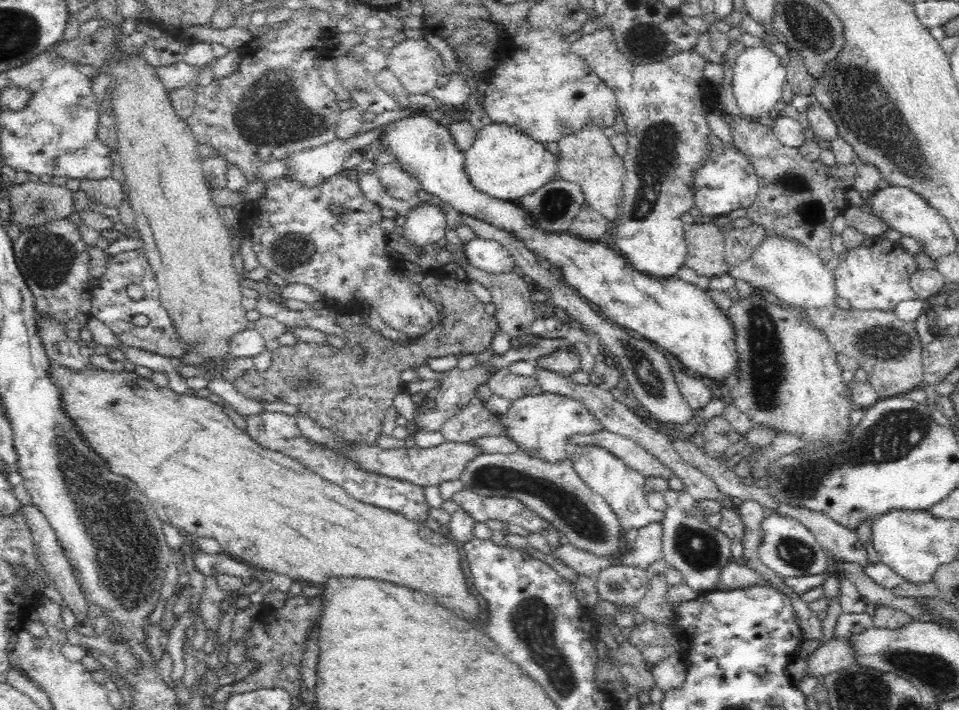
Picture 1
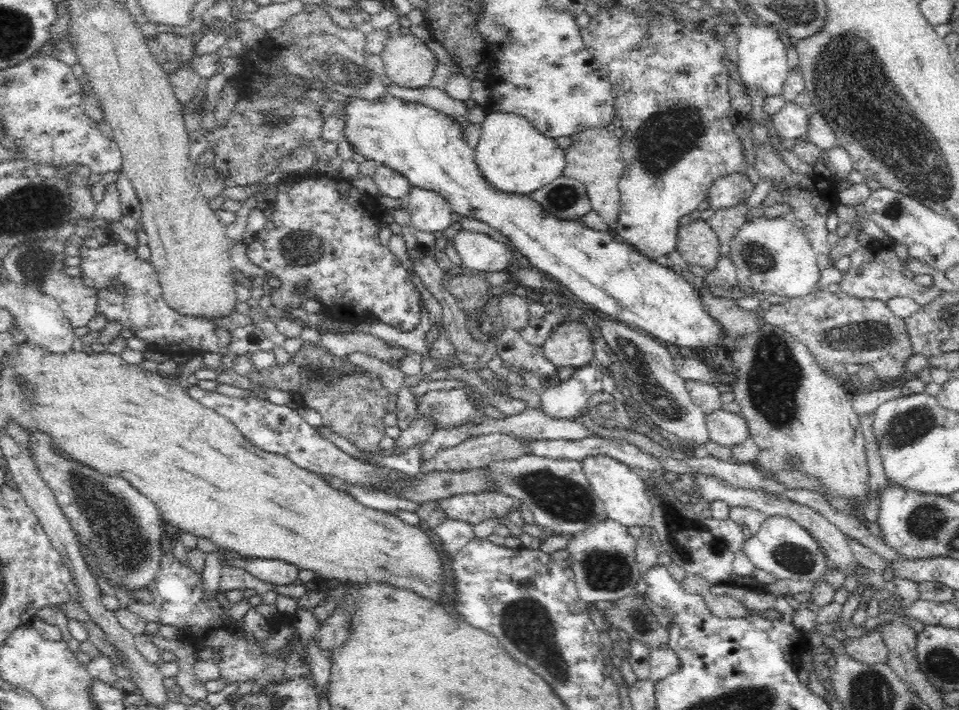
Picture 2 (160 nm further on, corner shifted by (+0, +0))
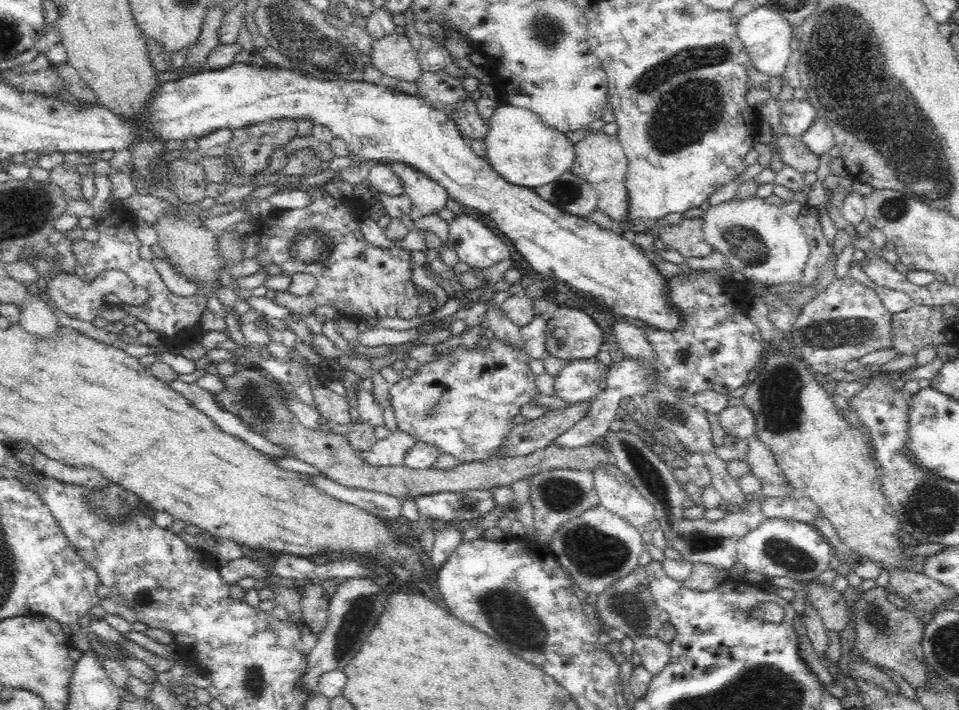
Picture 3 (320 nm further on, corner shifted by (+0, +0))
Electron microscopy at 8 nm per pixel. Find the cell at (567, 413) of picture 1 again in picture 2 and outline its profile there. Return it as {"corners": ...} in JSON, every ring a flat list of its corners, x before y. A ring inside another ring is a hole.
{"corners":[[595,361,577,368,572,377,541,391,541,414,556,420,584,415,590,396,602,390,605,370]]}

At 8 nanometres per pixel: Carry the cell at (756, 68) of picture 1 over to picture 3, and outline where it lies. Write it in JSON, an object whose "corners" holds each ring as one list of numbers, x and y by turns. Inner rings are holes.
{"corners":[[757,6,739,18,736,30,737,36,744,43,748,55,752,59,752,66,756,70,764,72,770,79,782,77,786,64,788,64,788,58,793,51,790,49,790,42,793,39,793,27,790,22,776,9,768,6]]}

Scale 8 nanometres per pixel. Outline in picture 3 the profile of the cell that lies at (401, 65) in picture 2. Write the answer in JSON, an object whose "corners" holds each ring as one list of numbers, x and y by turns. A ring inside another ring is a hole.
{"corners":[[396,33,372,39,369,54,373,64,382,74,390,76,393,81,414,82,423,71,418,63,418,56,407,35]]}

